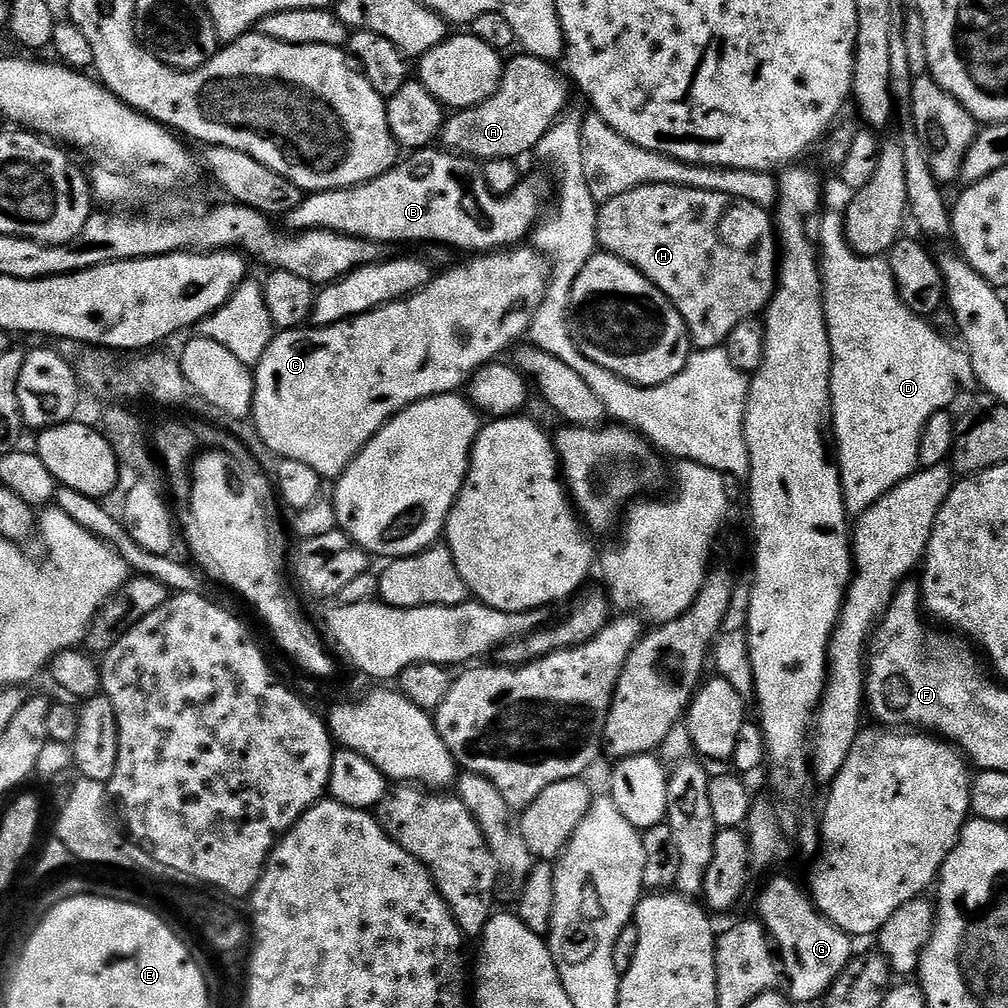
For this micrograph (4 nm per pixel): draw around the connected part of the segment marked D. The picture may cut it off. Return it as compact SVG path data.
M825 211L819 217L820 220L820 240L818 236L818 255L820 258L820 280L824 283L824 317L828 327L828 337L832 347L832 422L831 431L834 433L834 455L836 462L840 466L840 481L842 482L842 494L844 495L844 505L848 511L849 517L858 518L874 502L881 500L886 493L894 490L906 478L910 478L920 468L920 459L918 458L918 446L922 438L922 430L926 422L934 414L951 409L952 403L963 394L967 388L975 389L977 387L974 366L970 362L967 351L963 347L955 348L951 339L945 339L935 329L931 327L925 317L914 314L902 302L902 298L896 289L896 283L892 277L892 271L888 265L887 259L878 256L859 256L844 236L844 217L839 211Z

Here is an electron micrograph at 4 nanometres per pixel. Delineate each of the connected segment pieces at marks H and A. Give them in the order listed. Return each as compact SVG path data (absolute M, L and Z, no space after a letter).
M655 184L654 186L638 186L634 190L626 190L626 194L618 194L618 198L610 198L610 202L599 205L599 209L597 245L603 251L622 258L622 262L638 269L673 304L678 310L678 314L682 314L684 325L688 328L689 341L697 349L721 347L727 341L730 330L734 330L734 326L738 326L738 322L759 317L771 302L778 283L778 236L774 231L773 217L754 202L734 198L730 194L718 194L710 190L694 190L673 184Z
M519 55L505 63L502 82L493 96L473 108L453 111L445 119L442 144L444 140L447 151L471 156L477 162L494 158L516 160L535 150L546 130L569 107L570 84L565 73L561 69L560 73L555 63L537 56Z

